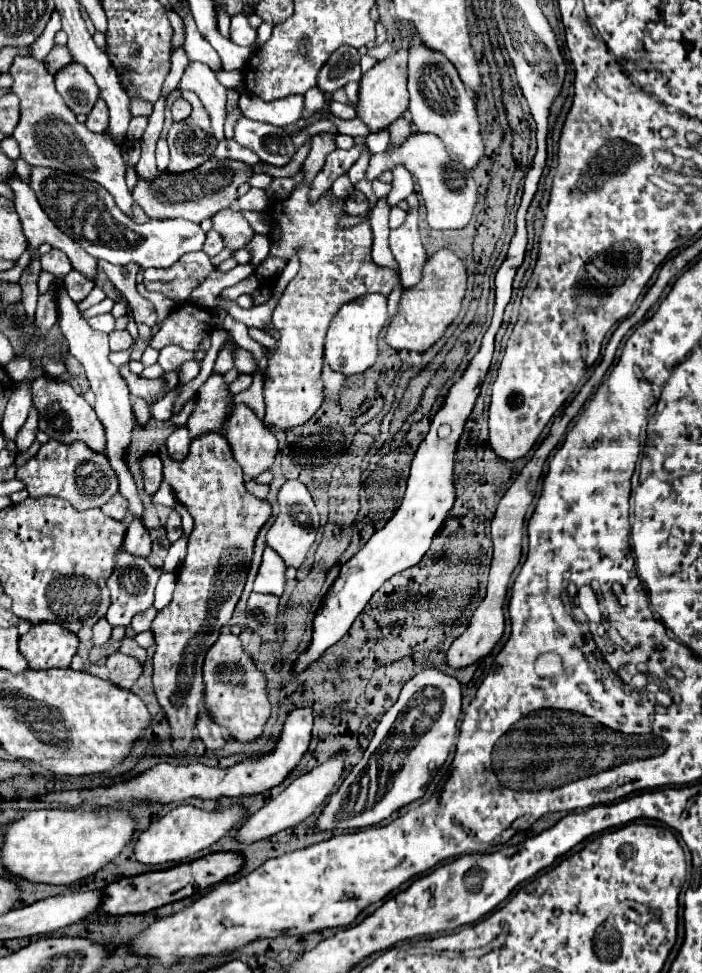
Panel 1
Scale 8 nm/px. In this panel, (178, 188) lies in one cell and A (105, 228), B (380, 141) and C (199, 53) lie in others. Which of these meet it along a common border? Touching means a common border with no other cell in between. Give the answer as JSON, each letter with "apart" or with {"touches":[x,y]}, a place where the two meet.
{"A":{"touches":[176,218]},"B":"apart","C":"apart"}

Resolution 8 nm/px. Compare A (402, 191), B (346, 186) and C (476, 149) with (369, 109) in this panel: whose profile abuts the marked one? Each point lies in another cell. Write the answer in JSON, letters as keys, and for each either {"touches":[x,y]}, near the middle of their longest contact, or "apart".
{"A":"apart","B":"apart","C":{"touches":[407,76]}}

